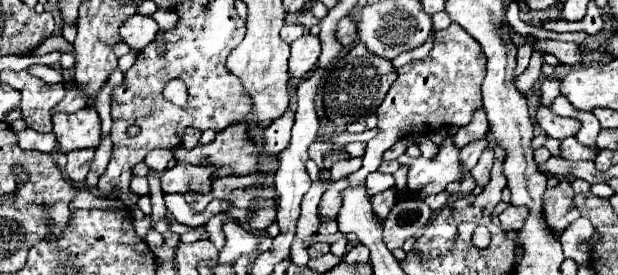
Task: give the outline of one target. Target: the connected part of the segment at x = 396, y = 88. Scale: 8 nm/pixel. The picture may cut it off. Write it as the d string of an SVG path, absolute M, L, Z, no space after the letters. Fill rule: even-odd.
M452 23L444 31L434 31L432 49L424 59L410 61L398 69L398 79L390 87L390 93L376 109L378 117L378 135L368 141L366 155L362 167L332 183L326 191L318 207L321 219L336 219L342 205L342 193L348 187L364 185L366 177L380 167L384 151L388 151L398 139L412 133L432 133L448 125L468 125L472 121L474 111L482 109L482 81L486 77L486 55L482 53L478 41L468 35L460 25Z

